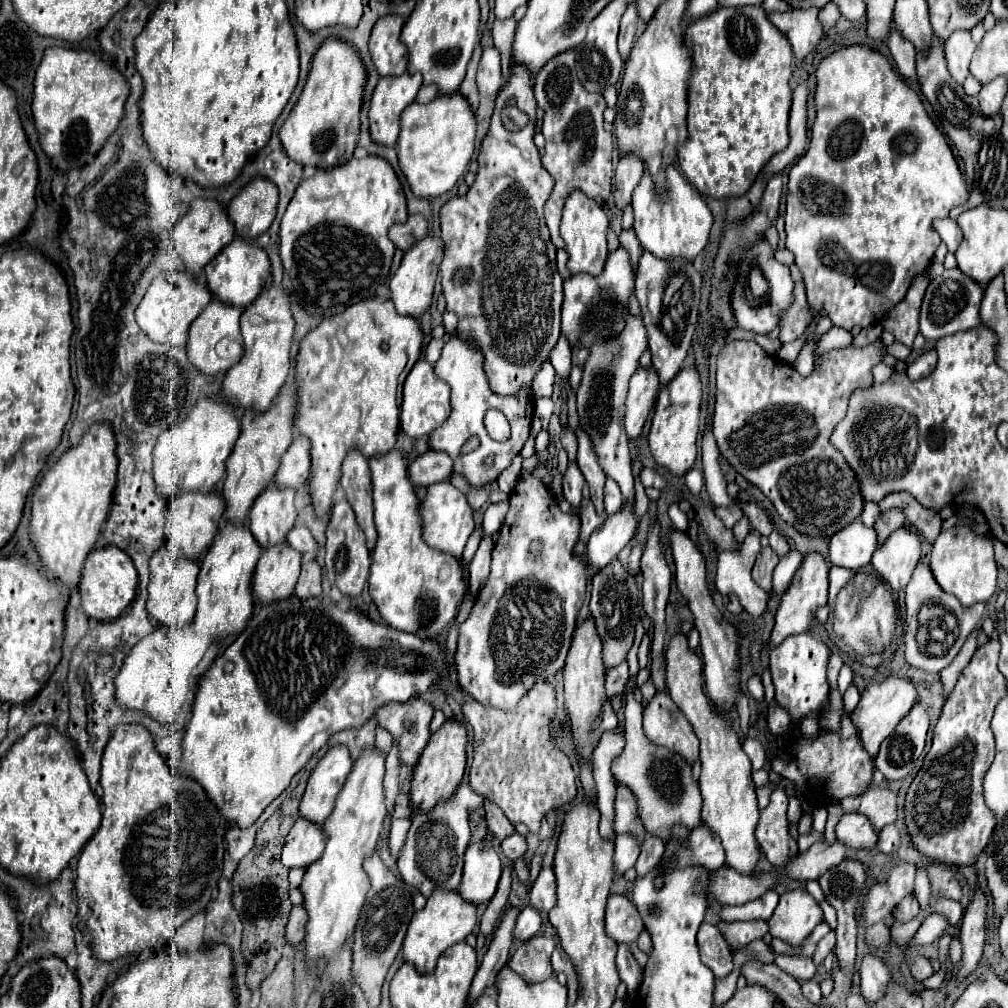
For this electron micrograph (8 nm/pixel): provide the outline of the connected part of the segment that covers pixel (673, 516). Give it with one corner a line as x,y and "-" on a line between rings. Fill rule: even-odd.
671,505
668,509
668,515
677,530
687,530
688,517
686,513
680,510
679,506

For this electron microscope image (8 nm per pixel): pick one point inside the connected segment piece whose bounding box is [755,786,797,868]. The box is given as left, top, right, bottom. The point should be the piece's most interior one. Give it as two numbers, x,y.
774,840

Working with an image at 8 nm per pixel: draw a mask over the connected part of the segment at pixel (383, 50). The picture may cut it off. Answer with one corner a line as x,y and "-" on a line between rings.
389,14
379,18
373,26
369,38
369,52
373,64
377,66
379,76
401,76
403,72
407,72
409,52
399,38
403,24
405,24
403,16

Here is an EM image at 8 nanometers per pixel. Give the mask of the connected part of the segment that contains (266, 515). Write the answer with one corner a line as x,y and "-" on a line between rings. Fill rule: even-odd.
271,482
269,490
265,490
265,494
253,502
253,510
249,510
249,530
263,548
269,548
285,540
295,518
295,490
277,488

